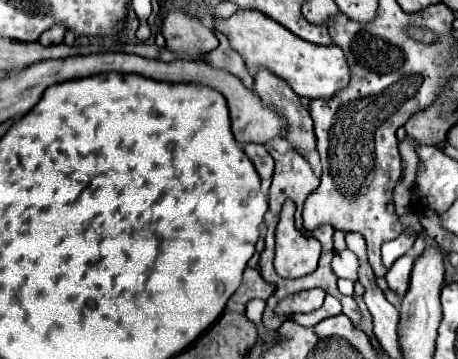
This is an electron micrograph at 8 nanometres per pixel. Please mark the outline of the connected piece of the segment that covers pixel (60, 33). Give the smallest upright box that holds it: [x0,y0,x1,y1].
[38,25,66,45]

